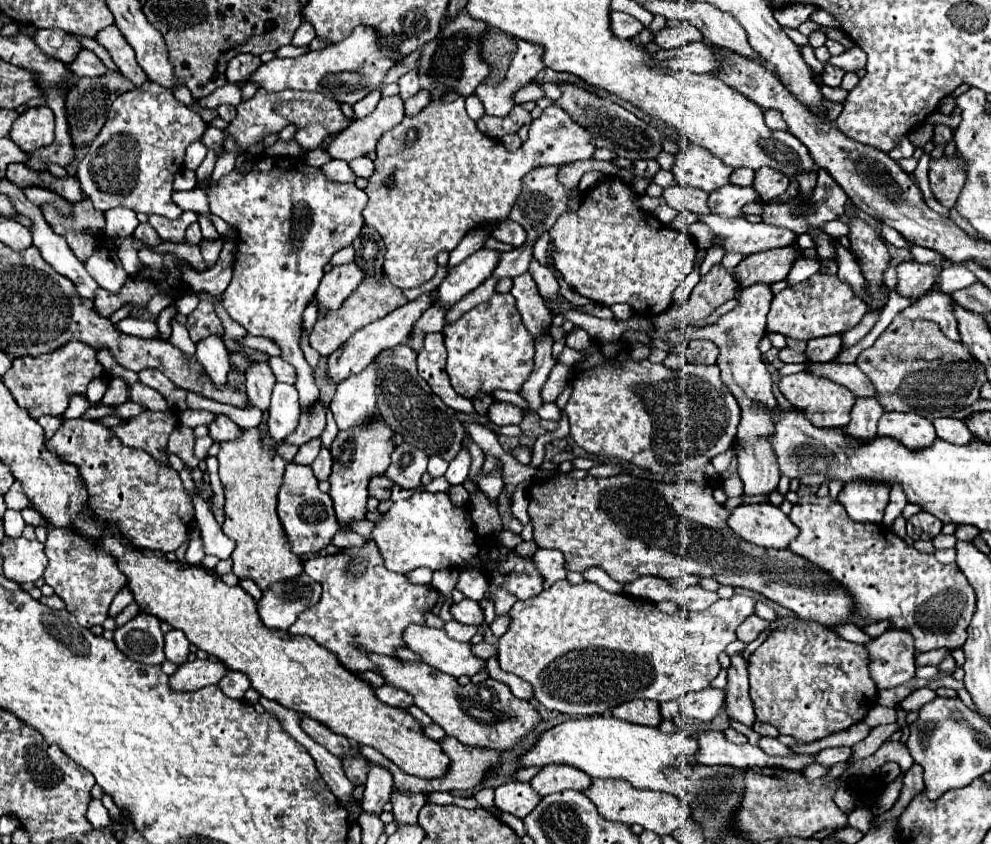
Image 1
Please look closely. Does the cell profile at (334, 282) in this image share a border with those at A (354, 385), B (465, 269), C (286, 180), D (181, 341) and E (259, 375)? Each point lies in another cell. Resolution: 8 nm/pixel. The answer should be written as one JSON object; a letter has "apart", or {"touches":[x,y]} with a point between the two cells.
{"A":"apart","B":"apart","C":{"touches":[319,283]},"D":"apart","E":"apart"}

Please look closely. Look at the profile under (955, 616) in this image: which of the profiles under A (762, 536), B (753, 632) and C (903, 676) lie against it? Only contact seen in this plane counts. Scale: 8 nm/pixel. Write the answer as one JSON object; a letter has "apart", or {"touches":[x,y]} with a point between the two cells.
{"A":{"touches":[796,526]},"B":"apart","C":{"touches":[911,633]}}

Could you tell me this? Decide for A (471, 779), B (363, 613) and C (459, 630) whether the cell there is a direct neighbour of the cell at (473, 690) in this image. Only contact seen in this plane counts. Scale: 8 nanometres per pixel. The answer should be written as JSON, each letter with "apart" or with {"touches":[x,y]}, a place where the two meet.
{"A":{"touches":[472,745]},"B":{"touches":[380,654]},"C":"apart"}

